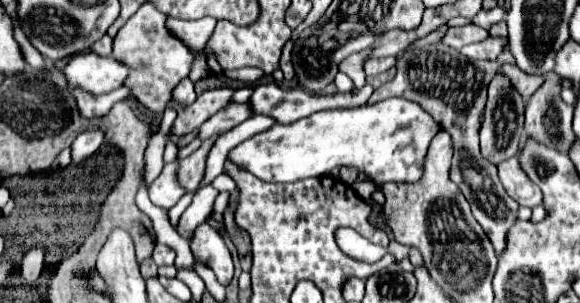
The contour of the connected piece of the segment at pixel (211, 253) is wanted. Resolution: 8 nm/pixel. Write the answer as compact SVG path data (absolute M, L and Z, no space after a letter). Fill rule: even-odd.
M201 223L191 237L191 251L197 263L207 265L217 275L217 281L227 287L233 279L233 259L217 229Z

